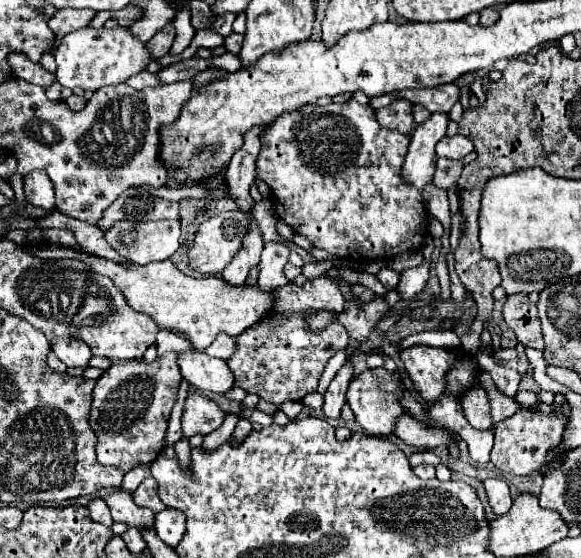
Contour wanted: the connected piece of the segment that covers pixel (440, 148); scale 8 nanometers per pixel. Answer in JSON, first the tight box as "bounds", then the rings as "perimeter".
{"bounds":[436,134,474,160],"perimeter":[[[456,134],[456,136],[446,136],[444,140],[440,140],[438,142],[438,146],[436,146],[436,152],[438,152],[438,156],[442,156],[442,158],[450,158],[450,160],[462,160],[466,154],[470,154],[474,150],[474,144],[468,140],[468,138],[464,138],[464,136],[460,136],[460,134]]]}

